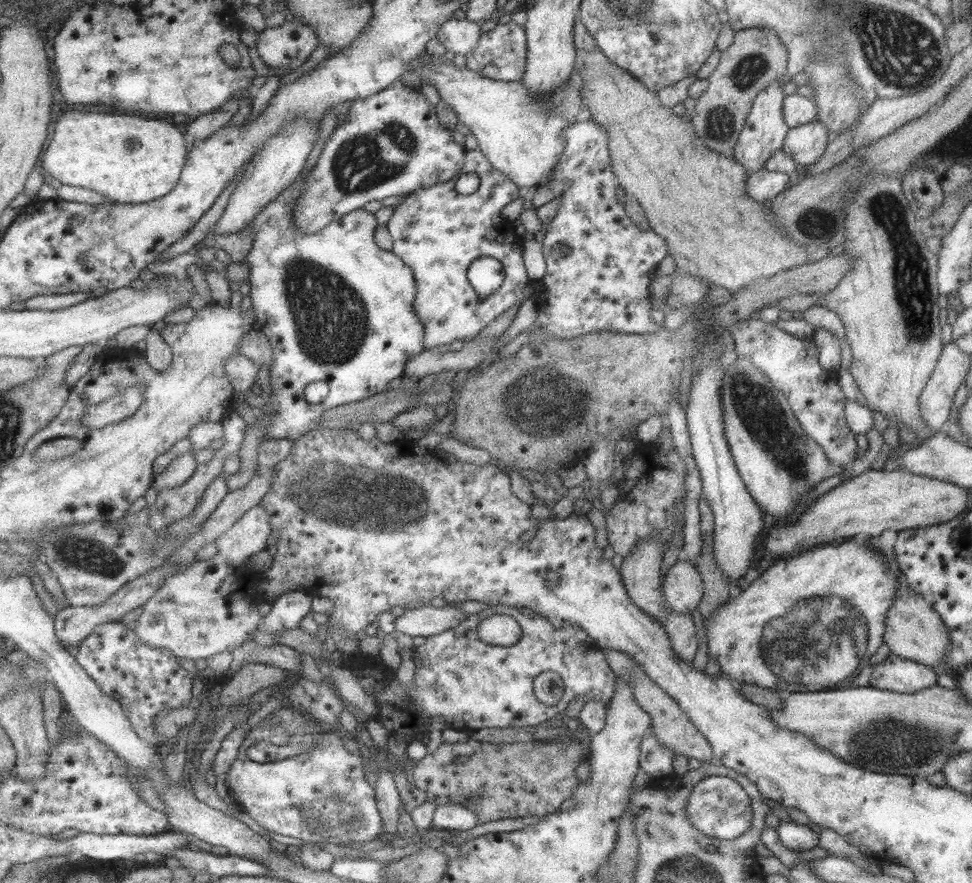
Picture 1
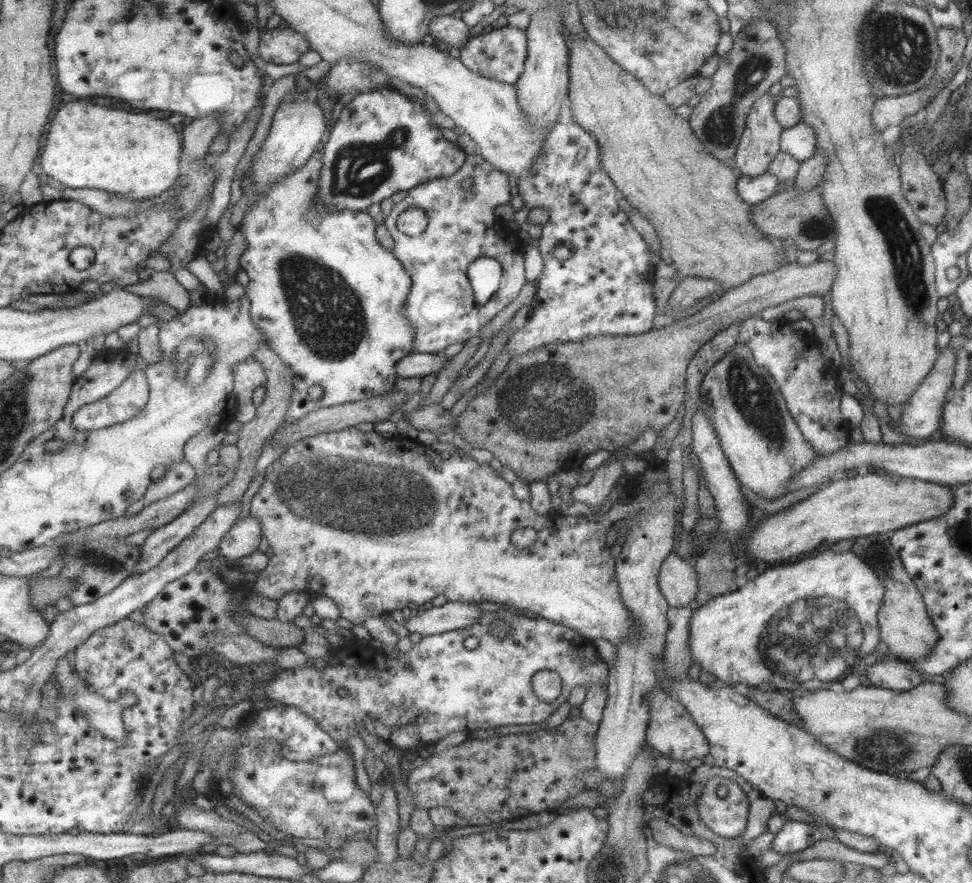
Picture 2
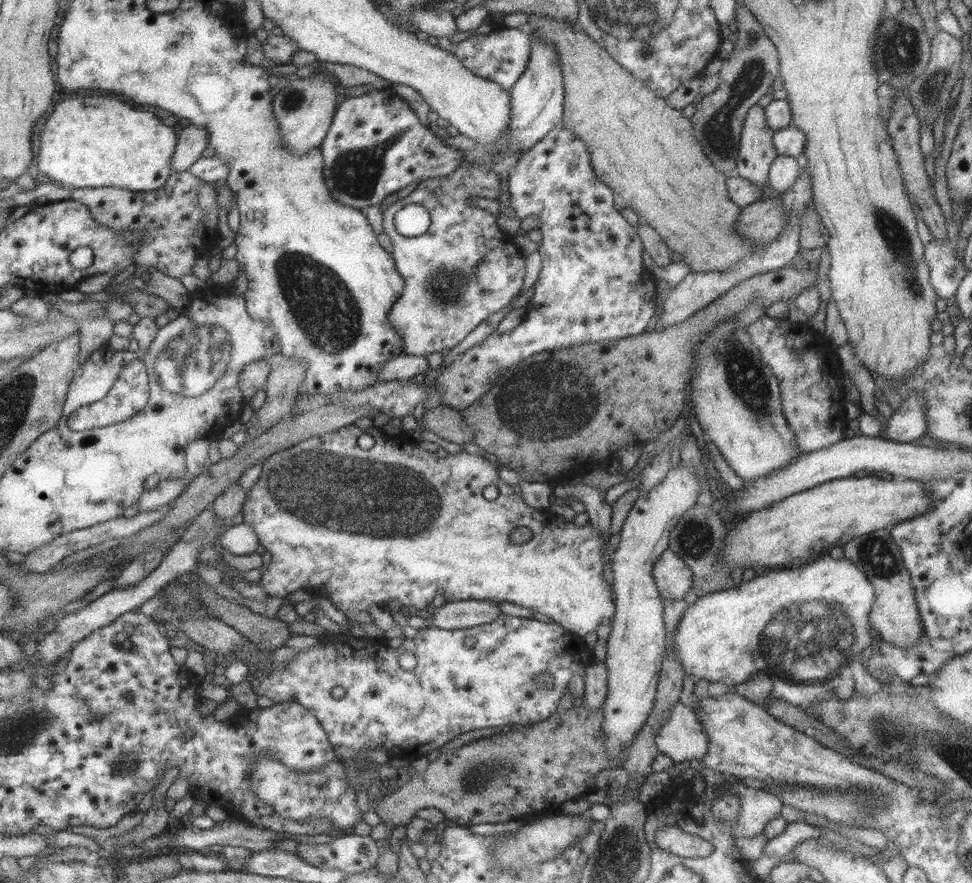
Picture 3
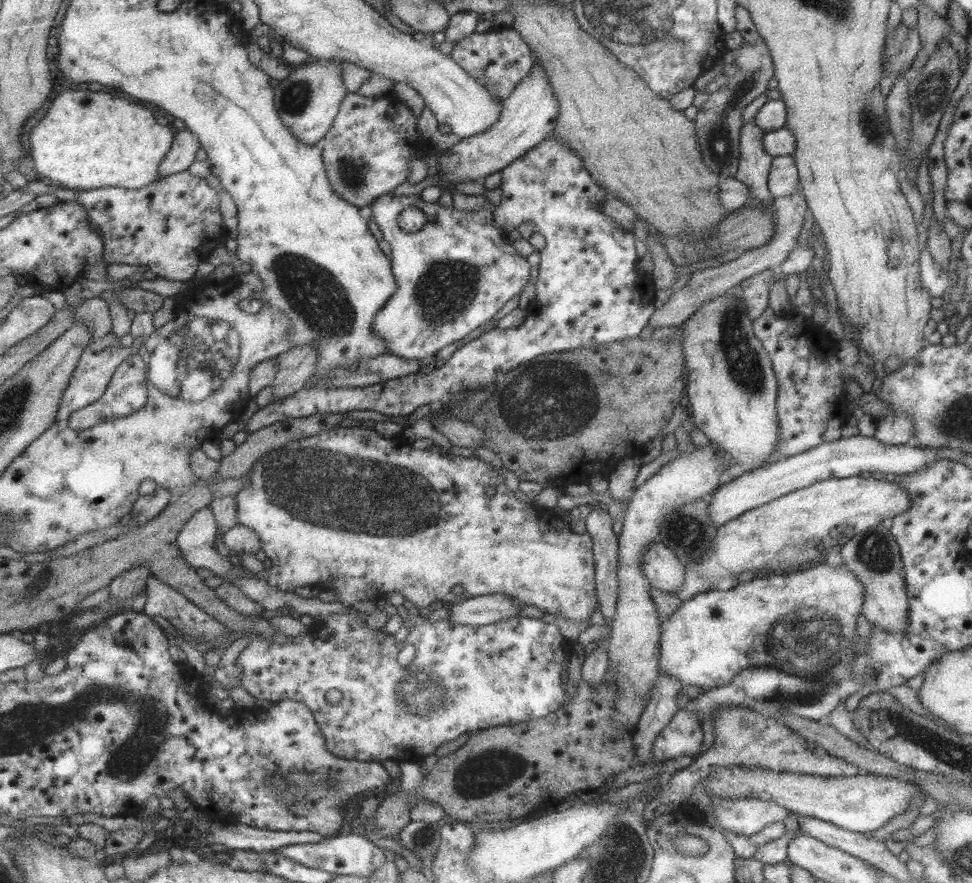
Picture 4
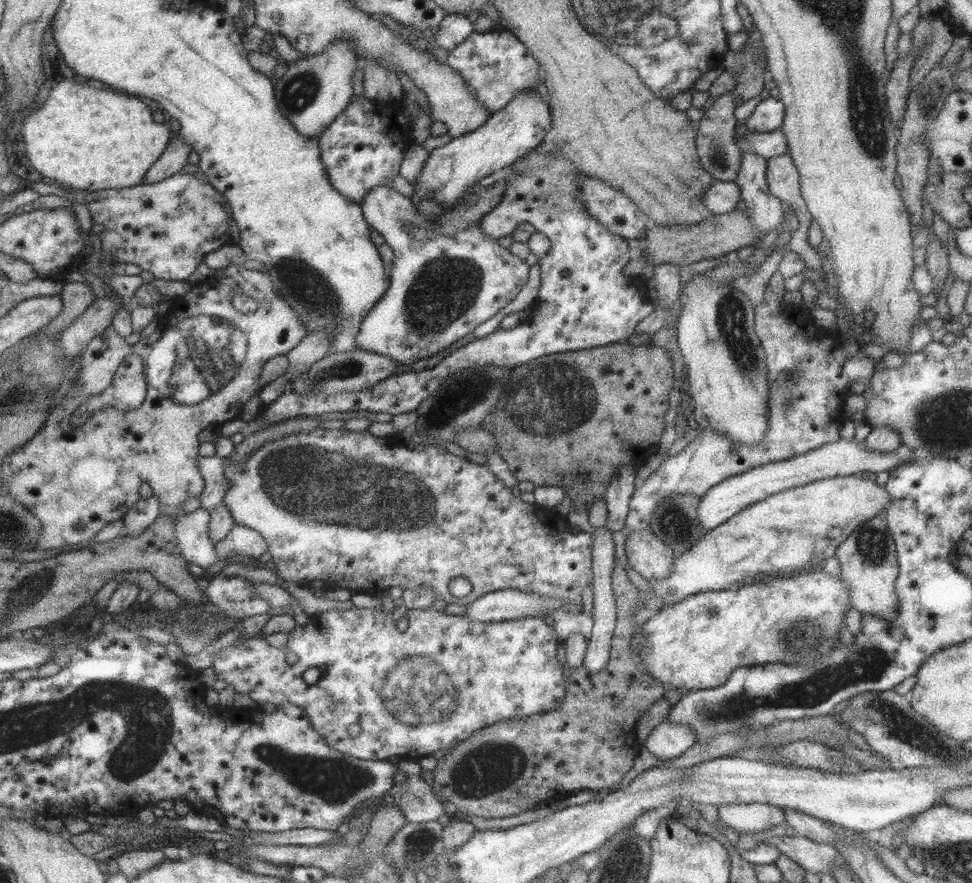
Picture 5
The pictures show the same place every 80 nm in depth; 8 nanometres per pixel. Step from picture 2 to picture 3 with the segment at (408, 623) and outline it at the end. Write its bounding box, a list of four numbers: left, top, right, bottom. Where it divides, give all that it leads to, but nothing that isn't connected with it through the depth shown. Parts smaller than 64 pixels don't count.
[426,600,502,630]

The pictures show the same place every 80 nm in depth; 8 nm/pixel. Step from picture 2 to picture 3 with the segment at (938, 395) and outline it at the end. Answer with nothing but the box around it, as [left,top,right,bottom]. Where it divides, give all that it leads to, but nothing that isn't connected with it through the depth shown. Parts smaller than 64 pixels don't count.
[882,395,925,443]

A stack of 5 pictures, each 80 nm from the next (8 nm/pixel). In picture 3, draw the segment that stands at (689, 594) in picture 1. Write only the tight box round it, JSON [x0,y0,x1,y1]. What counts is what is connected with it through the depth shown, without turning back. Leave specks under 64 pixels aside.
[651,549,692,600]

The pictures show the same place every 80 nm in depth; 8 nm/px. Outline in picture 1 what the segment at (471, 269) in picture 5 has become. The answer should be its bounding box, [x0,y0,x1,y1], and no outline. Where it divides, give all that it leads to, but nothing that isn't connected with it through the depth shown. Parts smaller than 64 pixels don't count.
[385,148,532,351]

